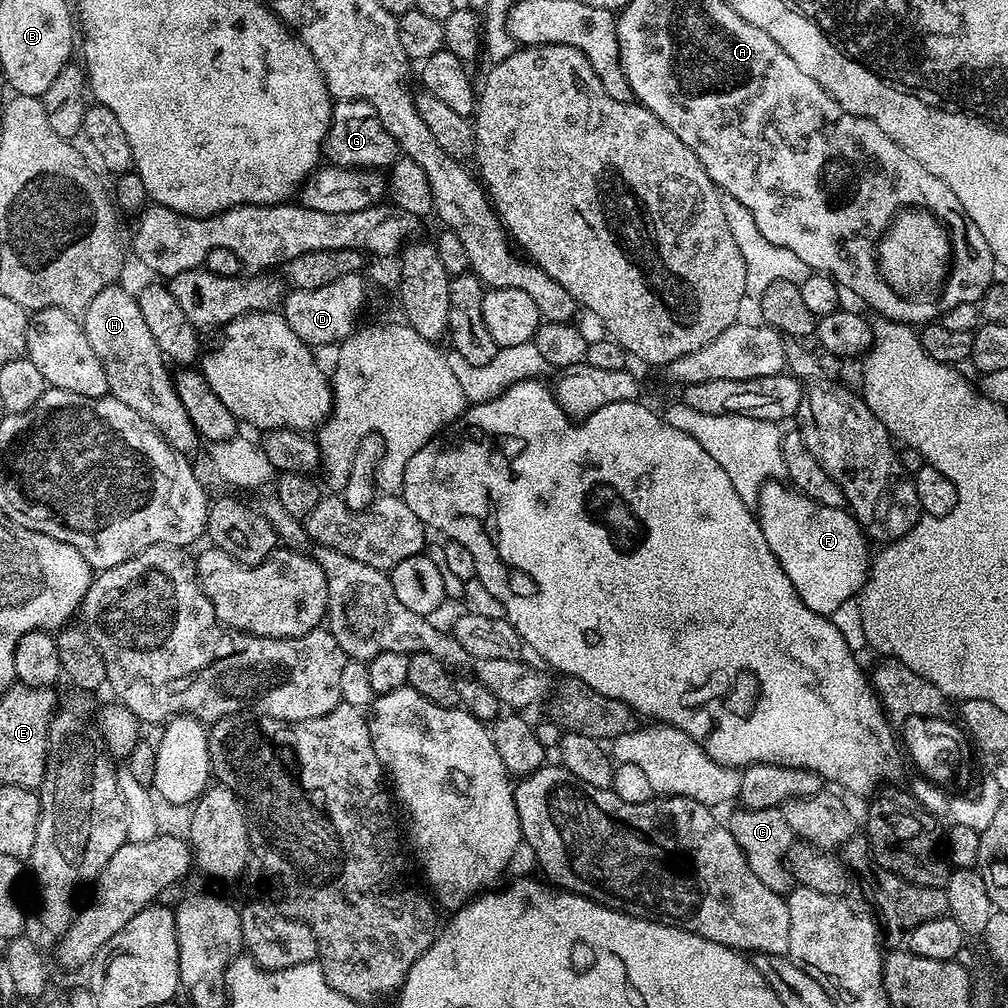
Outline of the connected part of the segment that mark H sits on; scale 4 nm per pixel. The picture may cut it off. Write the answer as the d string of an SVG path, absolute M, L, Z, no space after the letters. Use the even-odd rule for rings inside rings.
M114 283L98 290L94 302L86 306L82 314L86 342L90 342L94 354L98 354L98 362L102 362L102 370L106 370L111 396L130 406L138 418L150 422L153 430L175 452L189 454L198 445L196 428L190 422L190 414L186 414L186 406L182 406L182 398L178 398L173 373L168 373L164 366L166 357L158 350L158 342L154 342L142 318L142 310L138 310L135 295L120 287Z

